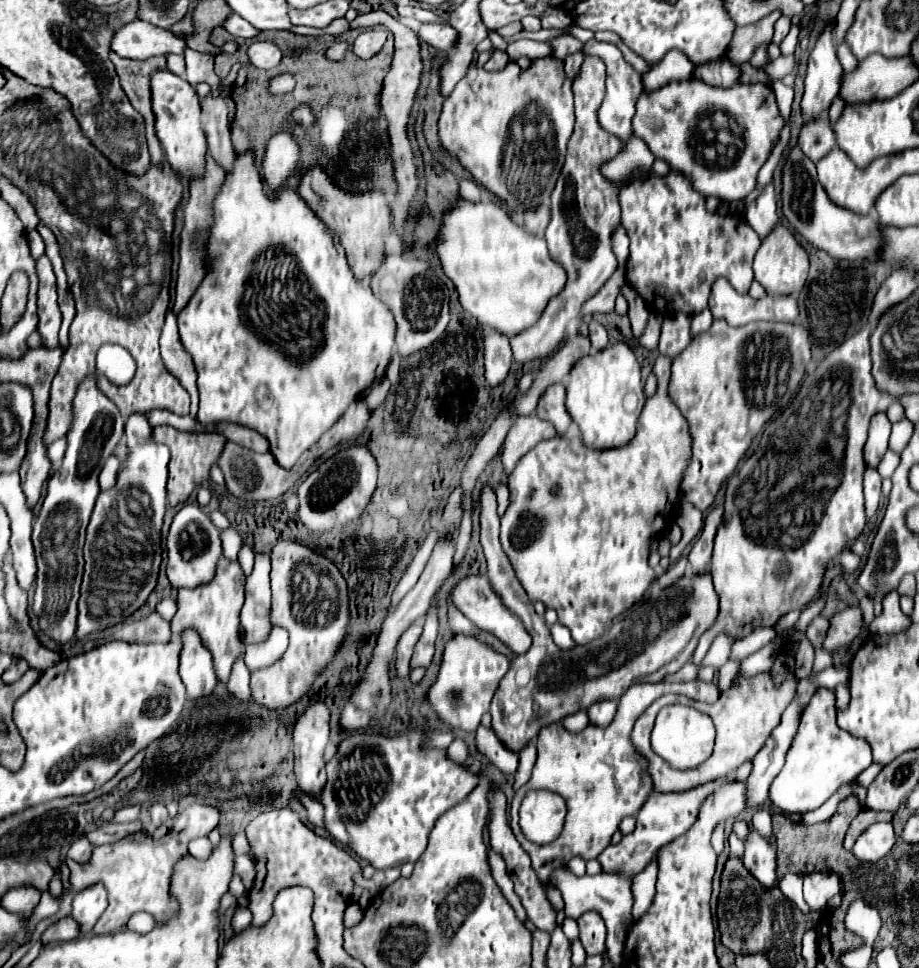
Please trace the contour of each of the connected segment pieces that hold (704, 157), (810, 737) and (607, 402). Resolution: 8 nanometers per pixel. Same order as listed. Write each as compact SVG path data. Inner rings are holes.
M700 79L672 81L656 91L642 93L636 103L636 115L632 119L634 135L646 141L654 157L664 159L670 169L688 175L696 191L700 191L702 195L714 195L726 203L742 201L748 193L756 189L756 175L768 159L768 153L782 125L784 117L776 107L776 97L768 83L748 83L724 89L708 85Z
M824 687L812 695L806 711L802 713L796 739L788 749L786 763L770 785L770 801L780 813L802 815L818 809L838 787L854 781L872 763L868 743L852 737L848 731L836 725L836 713L830 711L830 697L834 697L834 691Z
M626 343L610 345L606 351L600 351L596 357L580 359L572 373L570 383L566 385L566 407L574 423L580 427L584 443L588 447L612 449L622 447L636 435L636 423L640 411L644 409L644 381L640 375L640 365ZM624 403L638 403L634 411L626 411Z

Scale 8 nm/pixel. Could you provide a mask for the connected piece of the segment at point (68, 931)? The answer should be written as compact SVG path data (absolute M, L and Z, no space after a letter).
M62 917L56 923L52 923L42 935L40 941L42 945L50 945L50 943L58 943L58 941L72 941L80 935L80 927L72 917Z

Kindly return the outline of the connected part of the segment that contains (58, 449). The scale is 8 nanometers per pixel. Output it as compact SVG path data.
M66 437L54 441L54 443L48 447L48 457L50 457L54 469L60 465L60 461L62 461L62 457L64 457L64 451L66 451Z

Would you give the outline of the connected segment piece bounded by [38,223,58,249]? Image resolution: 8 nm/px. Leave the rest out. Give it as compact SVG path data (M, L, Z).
M40 223L40 225L38 225L38 231L40 231L40 235L44 237L46 249L58 249L58 239L56 239L56 235L52 233L52 229L48 229L44 223Z

